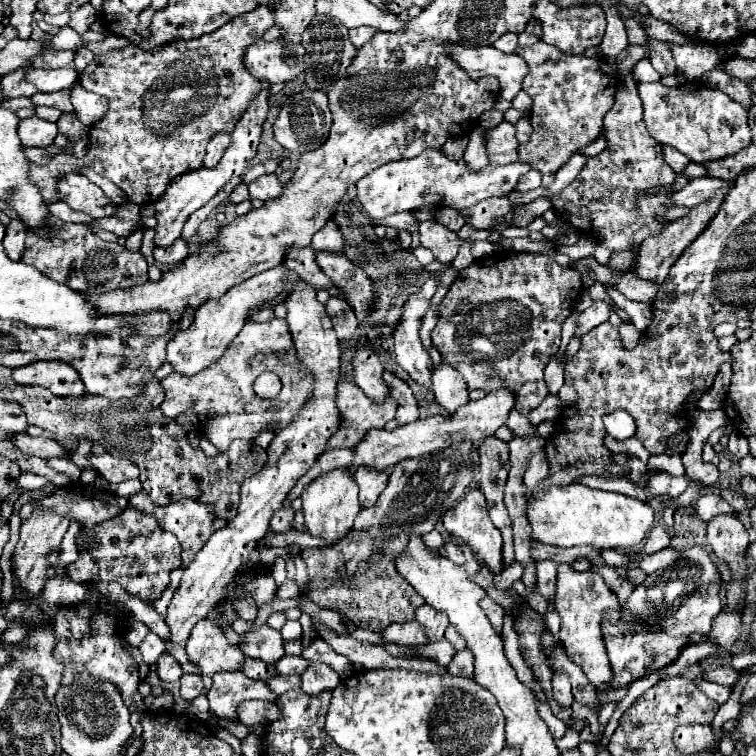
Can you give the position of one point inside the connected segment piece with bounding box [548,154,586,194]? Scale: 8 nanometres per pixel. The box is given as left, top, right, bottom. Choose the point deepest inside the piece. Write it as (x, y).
(574, 165)

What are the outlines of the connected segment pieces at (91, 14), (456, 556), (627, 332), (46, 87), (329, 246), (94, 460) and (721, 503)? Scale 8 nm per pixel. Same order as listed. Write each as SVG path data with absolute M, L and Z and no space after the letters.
M86 4L86 6L82 6L80 10L76 10L76 12L70 14L68 26L70 26L72 30L76 30L78 34L82 34L82 32L86 32L86 30L90 28L90 24L94 24L94 22L96 22L96 10L94 10L90 4Z
M446 542L440 546L438 550L440 554L444 554L444 558L450 558L454 562L464 562L464 556L462 556L462 548L458 544L452 544L452 542Z
M622 324L620 326L620 336L624 342L624 348L636 348L638 340L640 340L640 332L634 328L634 324Z
M74 64L56 68L56 70L36 70L26 72L26 80L32 82L40 92L58 92L70 88L78 80L78 70Z
M328 220L326 226L314 234L312 248L316 252L322 252L322 250L326 250L326 252L340 252L344 248L340 226L334 220Z
M102 454L102 456L90 456L90 466L106 478L110 484L118 484L130 478L138 478L138 466L126 458L116 458L112 454Z
M708 494L708 496L700 496L698 504L696 504L696 512L704 522L712 522L716 516L720 514L732 514L738 516L736 510L730 508L730 504L726 500L722 500L716 494Z

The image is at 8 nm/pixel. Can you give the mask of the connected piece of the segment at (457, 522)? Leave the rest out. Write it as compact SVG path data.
M476 488L472 492L466 492L466 496L458 502L458 506L448 510L446 516L442 516L442 522L452 536L468 544L478 558L484 558L488 566L492 566L494 574L502 572L502 536L500 536L500 530L494 528L492 522L488 522L488 508L486 508L486 498L482 490Z

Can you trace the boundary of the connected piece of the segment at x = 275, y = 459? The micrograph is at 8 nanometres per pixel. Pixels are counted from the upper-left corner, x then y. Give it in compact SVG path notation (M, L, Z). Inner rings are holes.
M302 280L294 284L294 292L284 304L288 308L286 320L292 332L298 360L302 368L314 376L314 392L312 398L304 404L304 408L292 418L292 424L282 428L274 436L268 448L268 462L264 464L264 468L250 480L244 480L238 514L228 522L226 528L210 536L206 546L196 554L194 562L184 570L180 586L174 590L166 614L170 636L164 638L164 642L174 642L182 648L186 646L186 640L190 638L196 622L204 620L224 602L226 586L232 584L246 566L254 564L254 552L260 538L264 538L264 534L268 532L272 514L282 508L292 486L312 468L314 460L324 452L326 442L332 438L332 434L336 434L342 422L340 410L336 406L336 386L340 380L340 340L334 334L326 308L316 300L314 288Z

